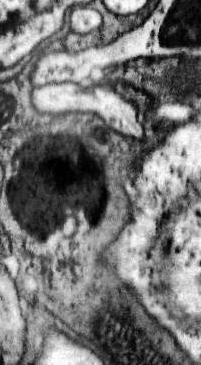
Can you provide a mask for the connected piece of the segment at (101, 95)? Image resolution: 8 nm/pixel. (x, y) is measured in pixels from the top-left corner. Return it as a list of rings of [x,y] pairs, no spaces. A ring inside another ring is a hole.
[[[49,83],[43,87],[33,89],[33,105],[41,113],[69,113],[69,111],[81,111],[81,113],[95,113],[99,115],[113,131],[125,135],[125,137],[135,137],[143,139],[143,125],[139,121],[139,111],[137,105],[123,95],[121,91],[113,89],[111,85],[91,85],[91,87],[81,87],[77,83]]]

